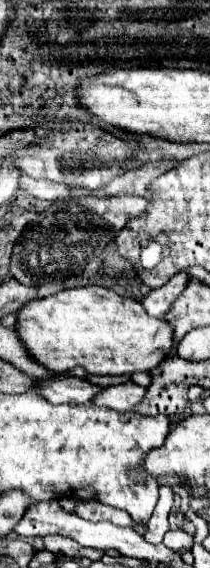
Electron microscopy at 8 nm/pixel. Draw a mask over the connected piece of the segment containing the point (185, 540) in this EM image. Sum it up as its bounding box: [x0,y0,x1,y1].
[164,529,193,552]

